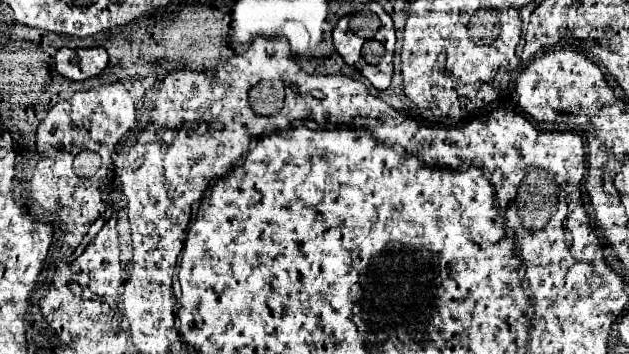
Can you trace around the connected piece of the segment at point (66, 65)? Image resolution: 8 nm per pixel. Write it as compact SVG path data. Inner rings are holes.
M59 49L55 55L57 73L71 81L85 81L99 75L107 67L105 49Z

